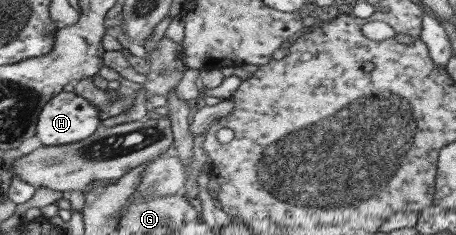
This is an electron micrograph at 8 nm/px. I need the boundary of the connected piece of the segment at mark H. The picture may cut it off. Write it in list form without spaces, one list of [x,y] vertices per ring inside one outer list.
[[[61,90],[59,94],[51,96],[41,107],[36,120],[35,139],[45,147],[74,144],[91,136],[101,118],[102,115],[85,98],[76,95],[75,92]]]

